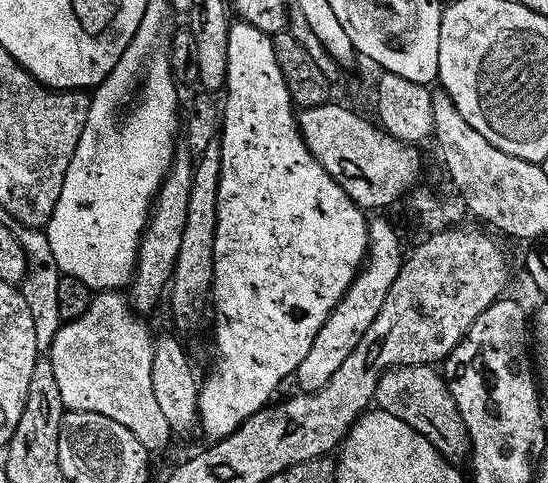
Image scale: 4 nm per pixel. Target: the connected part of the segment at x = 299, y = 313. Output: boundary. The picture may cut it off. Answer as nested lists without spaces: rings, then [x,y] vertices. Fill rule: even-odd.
[[[242,21],[232,22],[231,32],[229,33],[229,73],[227,74],[227,86],[225,88],[225,96],[227,95],[227,108],[224,106],[221,111],[221,146],[223,148],[223,172],[221,173],[221,185],[219,186],[219,208],[217,209],[217,217],[219,224],[217,225],[217,241],[215,242],[215,285],[213,288],[213,311],[215,315],[215,351],[219,354],[219,360],[215,363],[215,368],[211,371],[211,376],[201,383],[199,393],[199,421],[201,431],[208,435],[211,441],[228,439],[228,437],[241,427],[245,420],[254,417],[257,412],[263,410],[274,400],[278,393],[278,385],[285,377],[296,374],[301,365],[301,361],[305,361],[305,357],[309,357],[309,349],[313,349],[313,341],[317,341],[317,333],[321,333],[321,329],[325,325],[325,321],[329,321],[329,317],[337,309],[337,305],[345,297],[347,290],[353,285],[353,281],[363,270],[367,261],[367,252],[371,246],[371,237],[369,234],[369,219],[362,207],[358,207],[351,198],[349,193],[345,193],[345,189],[341,189],[341,185],[337,185],[337,181],[333,181],[333,177],[329,177],[329,173],[317,161],[317,157],[313,157],[313,153],[305,145],[303,134],[299,131],[299,121],[297,118],[297,108],[291,100],[289,93],[289,85],[285,85],[285,77],[281,73],[281,65],[277,65],[277,53],[275,52],[275,40],[270,35],[261,33],[259,29],[253,29],[253,25]]]

